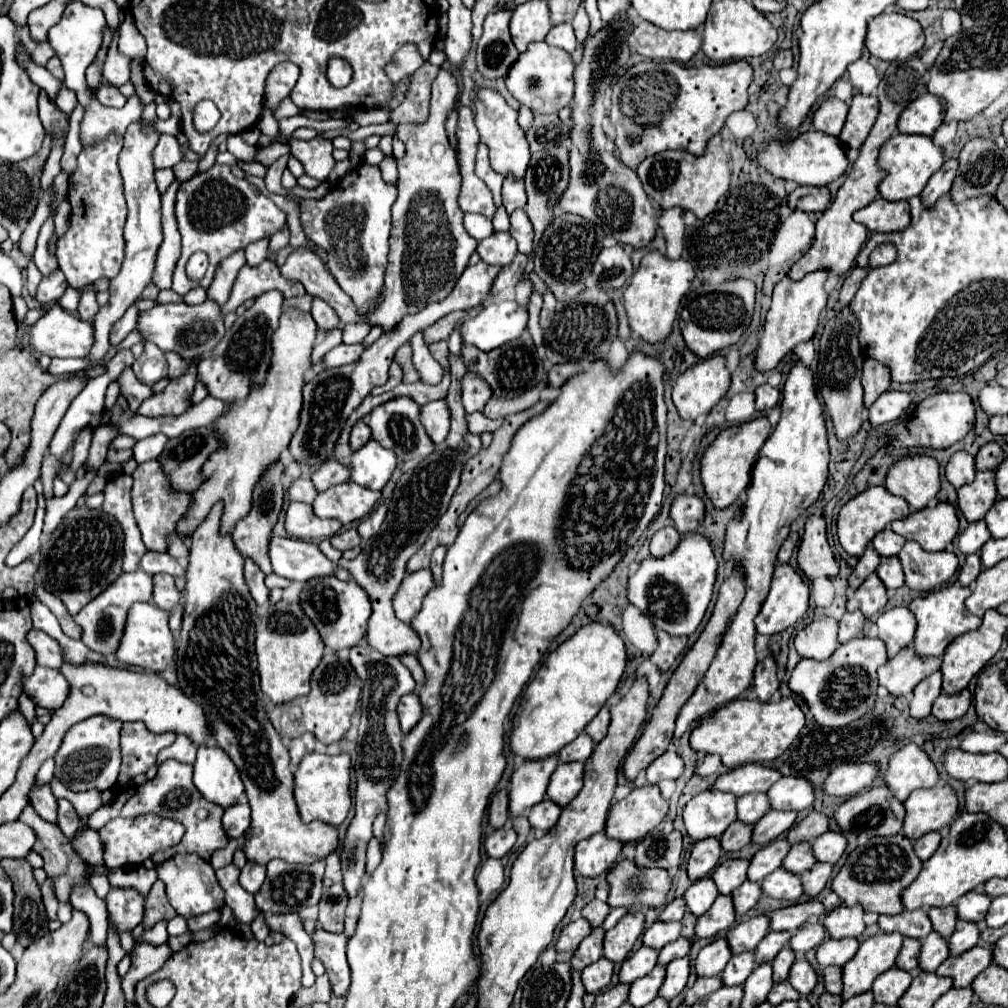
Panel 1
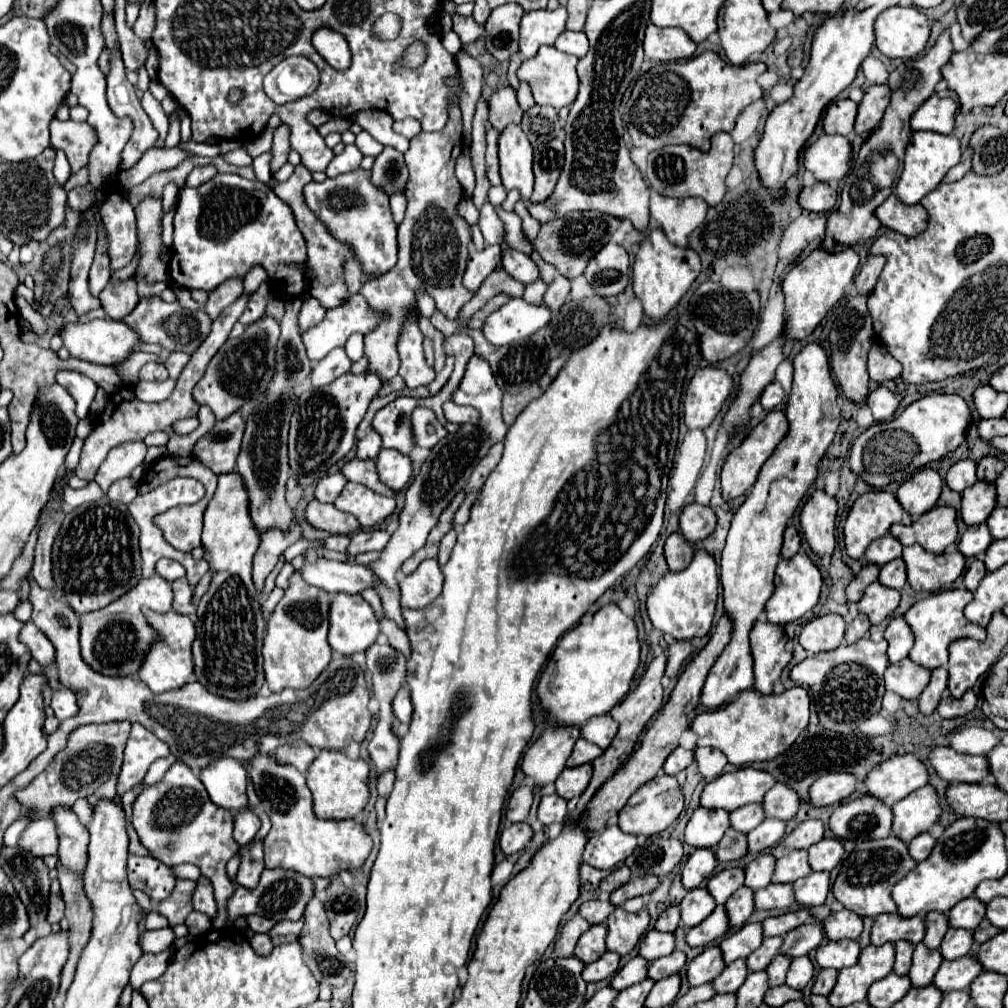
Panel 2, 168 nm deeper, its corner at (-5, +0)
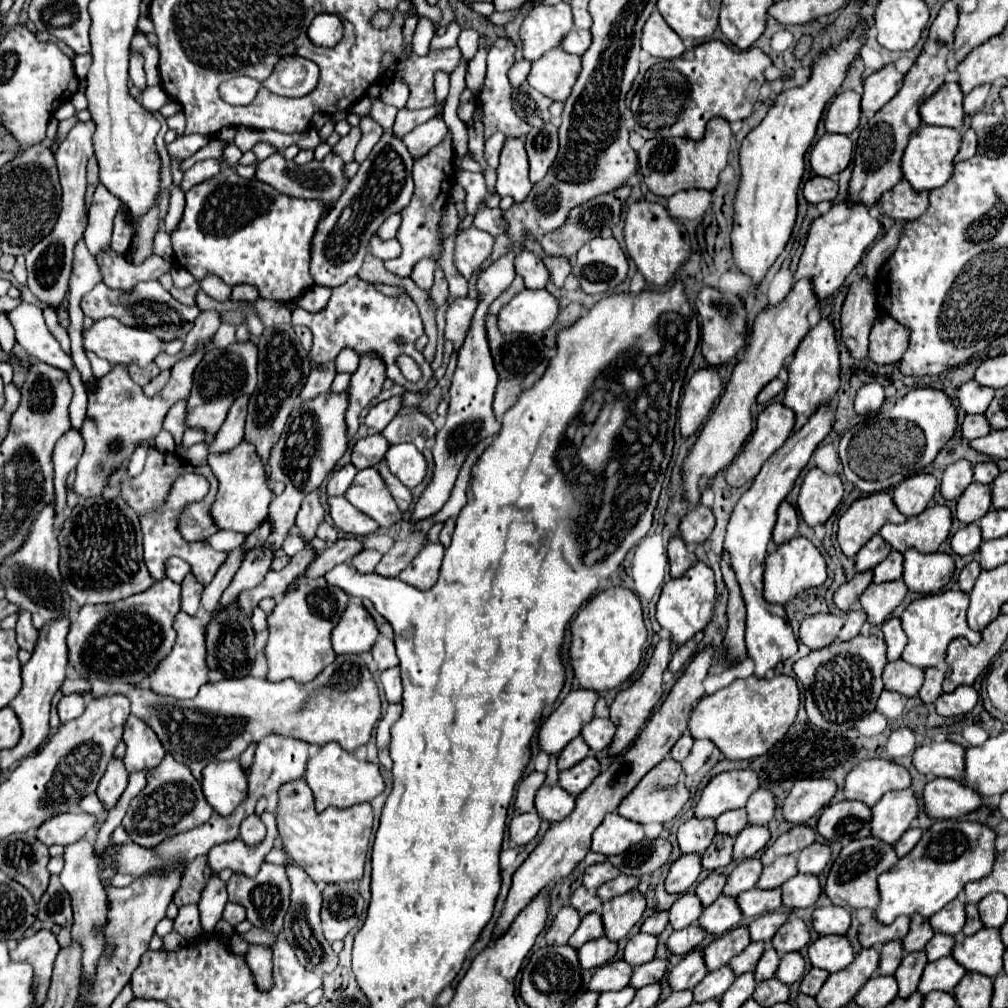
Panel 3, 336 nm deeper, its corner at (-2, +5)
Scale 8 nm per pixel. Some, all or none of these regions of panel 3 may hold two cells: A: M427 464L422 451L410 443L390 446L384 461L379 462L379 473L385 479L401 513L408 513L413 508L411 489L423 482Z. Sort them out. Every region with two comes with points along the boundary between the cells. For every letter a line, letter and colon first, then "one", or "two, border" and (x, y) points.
A: two, border (385, 460), (388, 469), (410, 490)

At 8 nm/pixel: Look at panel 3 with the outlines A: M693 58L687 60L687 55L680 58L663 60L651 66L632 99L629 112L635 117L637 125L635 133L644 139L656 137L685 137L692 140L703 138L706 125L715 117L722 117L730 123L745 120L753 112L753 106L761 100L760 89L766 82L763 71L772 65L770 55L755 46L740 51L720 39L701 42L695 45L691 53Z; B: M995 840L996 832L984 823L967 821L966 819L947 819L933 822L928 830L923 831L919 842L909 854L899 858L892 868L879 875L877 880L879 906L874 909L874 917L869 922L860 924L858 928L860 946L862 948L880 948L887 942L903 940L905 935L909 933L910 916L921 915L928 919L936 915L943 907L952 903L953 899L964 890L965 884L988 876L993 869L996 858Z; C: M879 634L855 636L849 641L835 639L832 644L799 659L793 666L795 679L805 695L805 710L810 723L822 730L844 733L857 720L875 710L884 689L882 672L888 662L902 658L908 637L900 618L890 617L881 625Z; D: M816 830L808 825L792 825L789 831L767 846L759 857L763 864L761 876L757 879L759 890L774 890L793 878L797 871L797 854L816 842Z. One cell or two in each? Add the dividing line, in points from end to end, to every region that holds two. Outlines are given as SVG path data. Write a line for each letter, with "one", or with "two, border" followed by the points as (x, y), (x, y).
A: one
B: two, border (873, 917), (882, 923), (890, 923), (898, 915), (902, 914), (909, 917)
C: two, border (880, 632), (886, 645), (885, 655), (888, 661)
D: two, border (796, 854), (778, 855), (764, 867)

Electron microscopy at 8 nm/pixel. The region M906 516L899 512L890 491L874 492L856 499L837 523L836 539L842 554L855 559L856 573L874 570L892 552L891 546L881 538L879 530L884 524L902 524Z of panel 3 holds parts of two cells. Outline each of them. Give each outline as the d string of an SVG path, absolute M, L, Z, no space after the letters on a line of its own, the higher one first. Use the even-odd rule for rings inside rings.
M890 491L863 495L839 518L836 531L839 548L844 556L854 558L884 524L902 524L905 519Z
M879 533L875 534L865 546L859 549L859 553L854 557L856 573L873 571L875 566L883 562L890 552L892 552L891 546L881 538Z

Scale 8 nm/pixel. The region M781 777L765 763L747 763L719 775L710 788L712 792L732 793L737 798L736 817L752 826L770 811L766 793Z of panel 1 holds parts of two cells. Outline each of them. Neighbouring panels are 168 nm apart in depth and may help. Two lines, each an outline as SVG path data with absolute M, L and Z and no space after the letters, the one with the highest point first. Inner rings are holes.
M747 763L719 775L710 788L712 792L732 793L735 798L751 793L766 794L781 777L765 763Z
M751 793L737 798L736 817L746 825L755 825L767 811L770 811L767 794Z

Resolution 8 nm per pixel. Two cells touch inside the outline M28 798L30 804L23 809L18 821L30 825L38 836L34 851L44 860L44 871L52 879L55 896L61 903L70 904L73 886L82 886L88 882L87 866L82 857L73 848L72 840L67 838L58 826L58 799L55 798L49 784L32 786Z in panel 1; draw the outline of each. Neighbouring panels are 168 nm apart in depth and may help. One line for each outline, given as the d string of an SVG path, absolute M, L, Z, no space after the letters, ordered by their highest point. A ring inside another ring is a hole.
M49 784L32 786L28 798L30 805L44 821L51 824L58 824L58 799L55 798Z
M30 804L23 809L18 821L26 823L34 829L38 836L34 851L43 857L44 867L42 869L44 869L48 878L52 879L55 896L58 901L70 904L70 895L73 886L82 886L88 882L87 866L84 859L77 854L77 851L73 848L72 840L61 832L58 824L51 824L48 821L44 821Z

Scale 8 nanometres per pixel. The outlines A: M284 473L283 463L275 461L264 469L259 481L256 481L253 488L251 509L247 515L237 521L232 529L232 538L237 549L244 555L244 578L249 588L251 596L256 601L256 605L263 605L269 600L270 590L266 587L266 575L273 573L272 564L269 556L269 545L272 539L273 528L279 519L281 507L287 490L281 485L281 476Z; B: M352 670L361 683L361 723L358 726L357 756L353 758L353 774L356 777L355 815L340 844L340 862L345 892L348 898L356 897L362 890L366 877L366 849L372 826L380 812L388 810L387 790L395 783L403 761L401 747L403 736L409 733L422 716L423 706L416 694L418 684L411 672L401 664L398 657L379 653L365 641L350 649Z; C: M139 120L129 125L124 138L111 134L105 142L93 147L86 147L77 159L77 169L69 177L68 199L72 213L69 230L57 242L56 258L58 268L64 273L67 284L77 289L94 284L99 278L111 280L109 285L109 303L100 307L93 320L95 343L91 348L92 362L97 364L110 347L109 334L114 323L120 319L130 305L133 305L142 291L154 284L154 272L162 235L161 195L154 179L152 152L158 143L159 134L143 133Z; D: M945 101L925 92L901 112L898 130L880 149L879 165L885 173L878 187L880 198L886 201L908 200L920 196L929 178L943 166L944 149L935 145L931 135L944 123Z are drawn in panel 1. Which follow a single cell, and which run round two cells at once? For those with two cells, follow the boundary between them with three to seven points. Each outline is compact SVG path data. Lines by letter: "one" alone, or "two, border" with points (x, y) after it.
A: two, border (244, 558), (246, 556), (252, 558), (265, 575)
B: two, border (415, 692), (406, 692), (396, 705), (395, 711), (400, 730), (403, 734)
C: two, border (124, 138), (116, 161), (127, 208), (123, 226), (123, 260), (116, 275), (110, 279)
D: two, border (897, 131), (927, 134), (930, 136)

